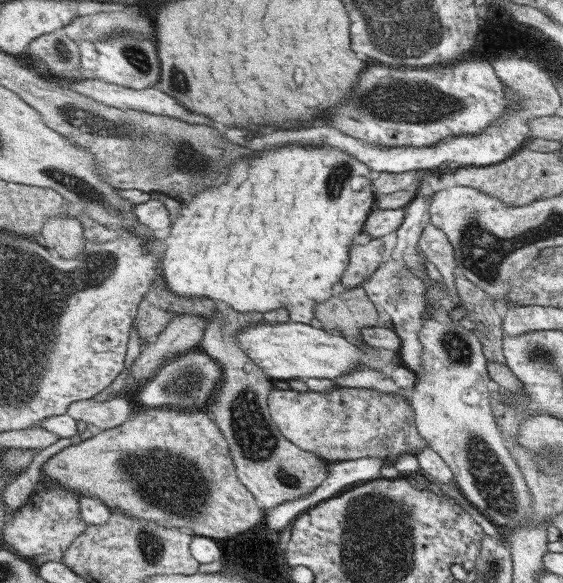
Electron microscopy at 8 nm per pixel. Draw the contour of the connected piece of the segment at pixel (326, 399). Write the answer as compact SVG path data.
M334 387L334 391L294 391L282 389L270 393L270 415L282 435L296 447L314 453L324 463L342 463L354 459L378 459L382 467L392 467L398 457L412 455L418 457L426 447L426 441L414 433L414 415L410 401L400 391L378 391L370 387Z

